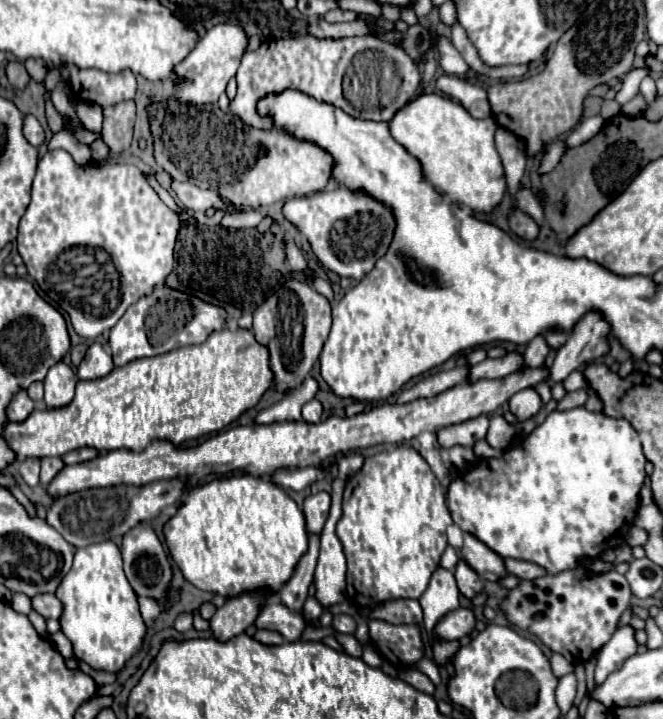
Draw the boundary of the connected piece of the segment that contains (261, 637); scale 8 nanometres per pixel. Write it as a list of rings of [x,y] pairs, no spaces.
[[[261,629],[253,635],[253,639],[257,639],[259,643],[263,645],[281,645],[283,643],[283,637],[279,637],[279,633],[271,633],[267,629]]]

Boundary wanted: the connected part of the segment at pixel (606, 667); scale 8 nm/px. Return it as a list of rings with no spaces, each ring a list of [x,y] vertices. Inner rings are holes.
[[[621,627],[613,633],[613,637],[603,645],[601,655],[595,667],[595,683],[601,685],[613,671],[617,671],[625,659],[637,653],[637,641],[633,635],[633,627]]]

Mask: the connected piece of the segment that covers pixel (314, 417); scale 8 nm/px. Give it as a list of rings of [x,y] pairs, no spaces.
[[[317,399],[307,401],[303,405],[303,421],[307,421],[307,423],[319,423],[321,421],[321,411],[323,411],[323,407],[321,407],[321,403]]]

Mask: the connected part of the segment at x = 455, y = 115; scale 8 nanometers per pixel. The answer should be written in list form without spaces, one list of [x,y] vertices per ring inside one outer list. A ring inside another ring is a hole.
[[[425,93],[407,103],[389,125],[395,141],[421,163],[425,179],[435,189],[451,197],[459,207],[477,215],[491,213],[503,201],[507,181],[493,143],[497,125],[491,117],[475,119],[457,101],[439,93]]]

